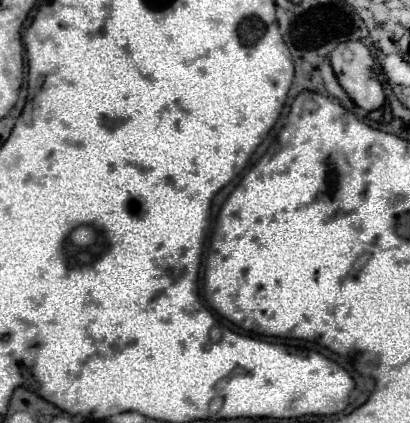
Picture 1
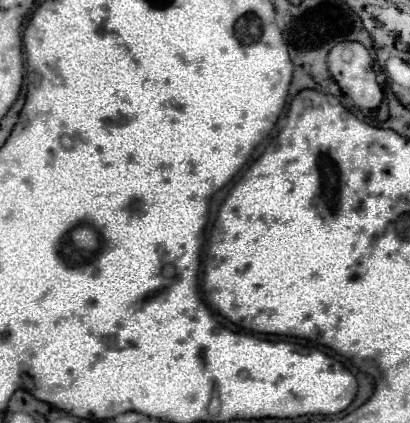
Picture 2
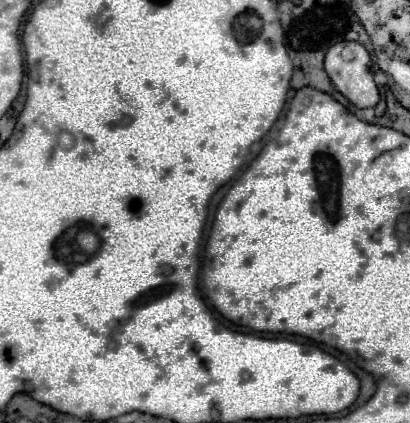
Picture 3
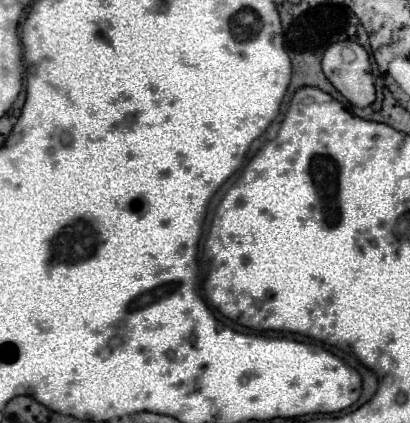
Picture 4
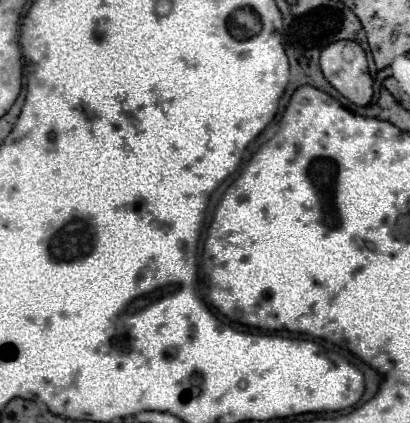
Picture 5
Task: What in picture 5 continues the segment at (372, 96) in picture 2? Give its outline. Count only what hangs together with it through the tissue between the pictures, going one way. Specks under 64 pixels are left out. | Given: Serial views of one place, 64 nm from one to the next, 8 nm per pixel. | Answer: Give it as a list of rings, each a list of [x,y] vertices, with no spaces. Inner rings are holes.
[[[352,40],[330,44],[320,54],[324,78],[350,102],[366,106],[372,100],[372,78],[364,50]]]

